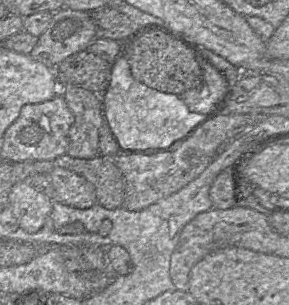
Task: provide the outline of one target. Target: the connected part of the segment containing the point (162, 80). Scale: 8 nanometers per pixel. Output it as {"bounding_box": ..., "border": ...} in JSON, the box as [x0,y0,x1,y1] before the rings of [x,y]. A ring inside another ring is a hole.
{"bounding_box":[120,31,203,95],"border":[[[160,31],[144,32],[131,38],[123,48],[120,59],[125,59],[137,81],[161,92],[180,95],[203,83],[202,69],[191,50]]]}

